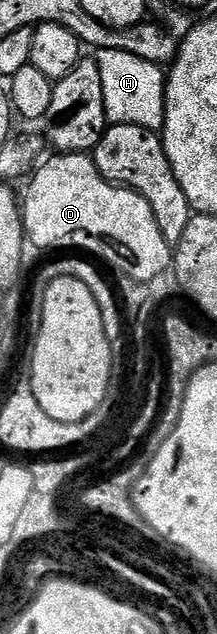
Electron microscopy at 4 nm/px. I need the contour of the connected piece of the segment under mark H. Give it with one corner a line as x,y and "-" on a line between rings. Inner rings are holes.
98,49
95,50
94,60
98,63
98,71
102,71
102,99
109,122
113,125
137,125
157,131
163,130
165,70
159,64
143,61
126,51

